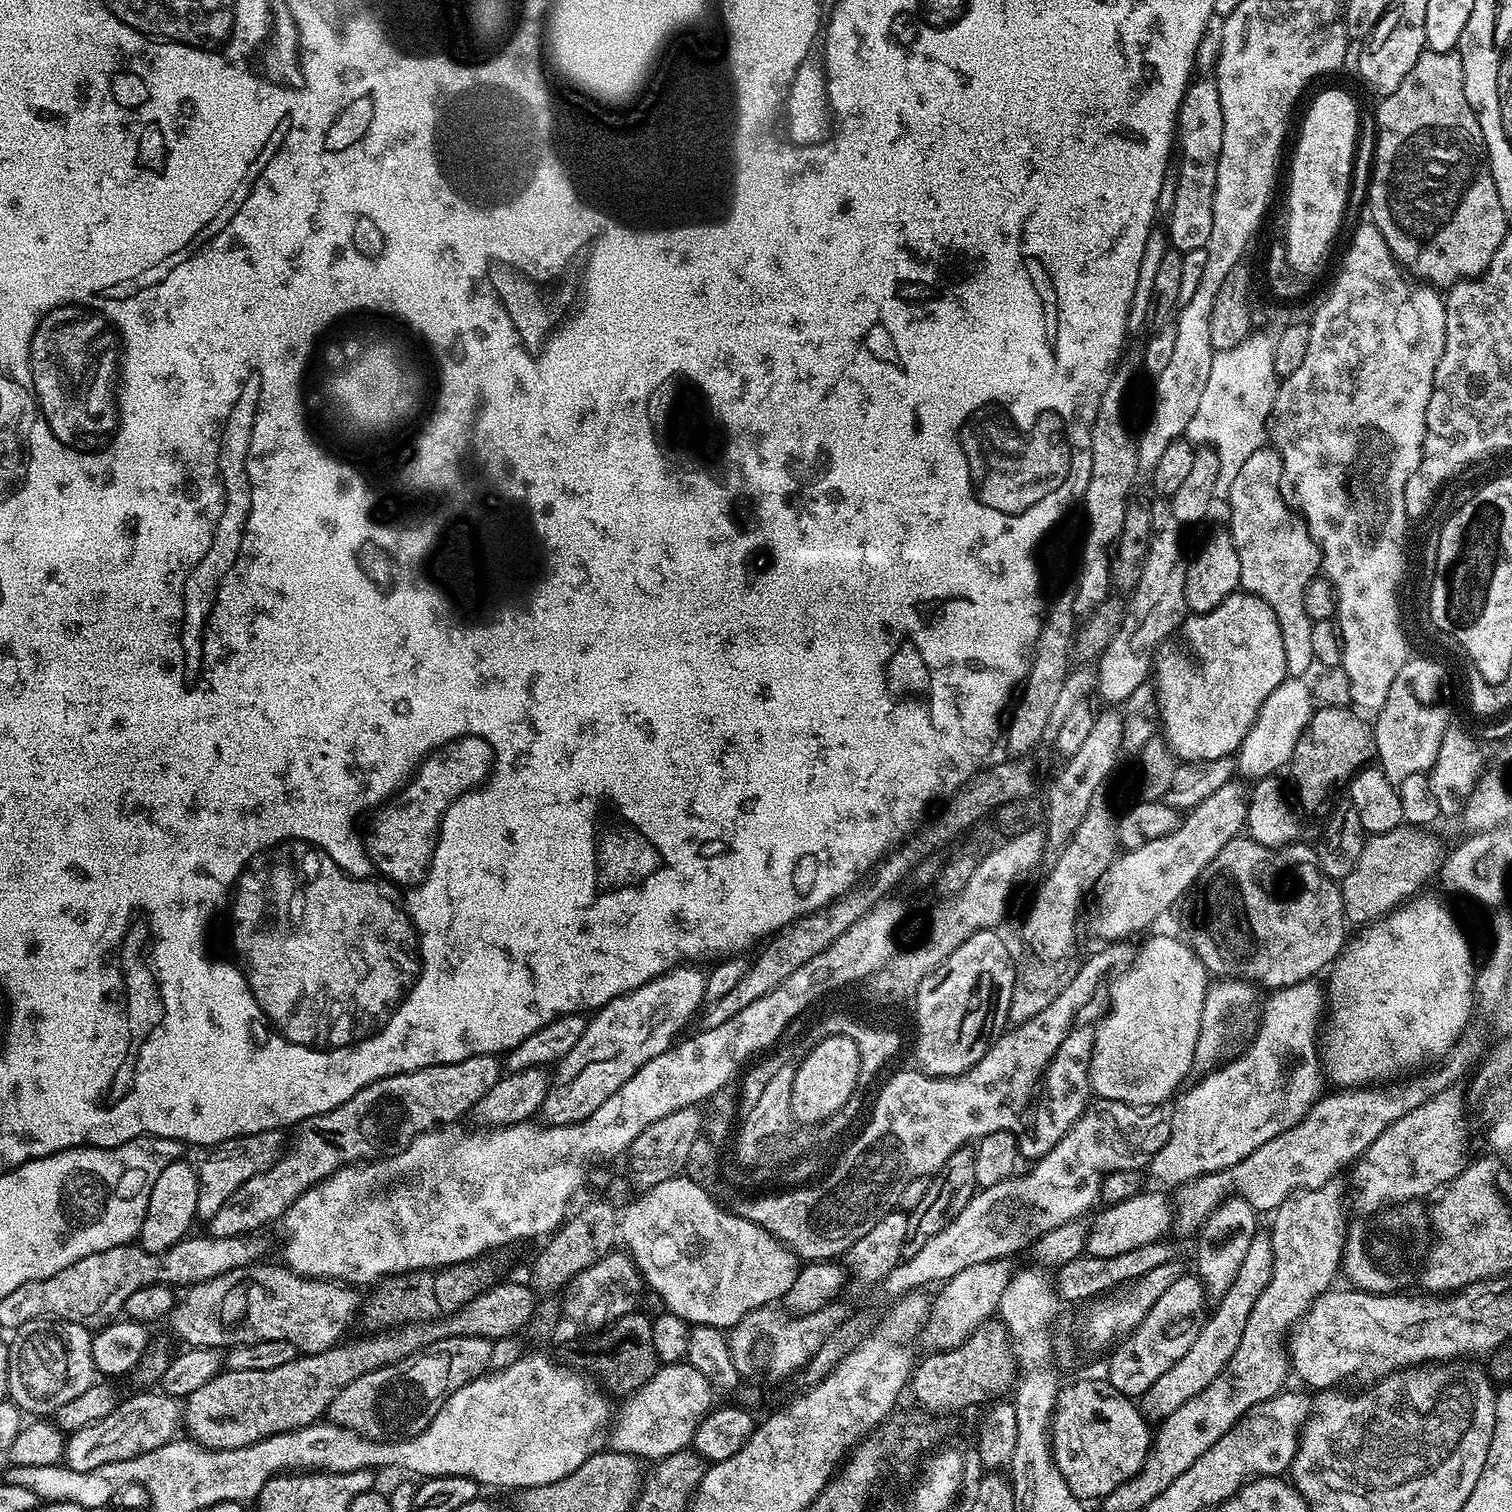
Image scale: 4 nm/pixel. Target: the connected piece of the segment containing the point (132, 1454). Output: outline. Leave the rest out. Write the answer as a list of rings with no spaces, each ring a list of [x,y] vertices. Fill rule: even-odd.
[[[140,1390],[129,1400],[121,1399],[106,1418],[71,1433],[64,1442],[63,1463],[74,1470],[94,1470],[94,1466],[102,1466],[106,1462],[138,1458],[138,1454],[158,1450],[158,1446],[173,1439],[177,1435],[176,1424],[178,1428],[181,1420],[182,1408],[175,1399],[159,1390]]]

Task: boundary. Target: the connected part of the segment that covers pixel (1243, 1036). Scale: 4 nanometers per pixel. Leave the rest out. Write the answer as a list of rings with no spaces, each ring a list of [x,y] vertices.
[[[1224,978],[1209,987],[1204,995],[1196,1053],[1192,1059],[1197,1073],[1207,1074],[1227,1064],[1229,1060],[1244,1055],[1260,1028],[1262,1000],[1261,997],[1256,997],[1255,990],[1257,991],[1243,978]]]

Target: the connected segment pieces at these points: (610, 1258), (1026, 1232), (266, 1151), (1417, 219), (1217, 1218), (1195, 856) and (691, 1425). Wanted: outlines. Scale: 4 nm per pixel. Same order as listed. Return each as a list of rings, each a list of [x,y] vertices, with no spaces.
[[[613,1250],[602,1259],[596,1260],[594,1266],[582,1270],[563,1289],[563,1315],[584,1328],[607,1329],[627,1312],[637,1311],[642,1300],[640,1288],[642,1289],[641,1272],[633,1264],[632,1257],[623,1251]]]
[[[1093,1099],[1082,1116],[1073,1123],[1072,1128],[1044,1157],[1035,1161],[1025,1176],[1013,1175],[998,1182],[997,1185],[981,1187],[975,1196],[966,1202],[966,1206],[950,1223],[943,1228],[918,1254],[901,1259],[899,1264],[890,1270],[888,1277],[882,1282],[882,1288],[893,1292],[901,1298],[910,1292],[923,1289],[923,1284],[936,1284],[954,1278],[962,1270],[975,1264],[1012,1258],[1015,1252],[1027,1249],[1042,1234],[1054,1230],[1071,1220],[1080,1220],[1083,1212],[1100,1198],[1100,1187],[1104,1177],[1118,1170],[1140,1170],[1151,1165],[1152,1156],[1166,1146],[1172,1133],[1172,1114],[1164,1106],[1130,1106],[1117,1100]]]
[[[283,1131],[259,1132],[253,1136],[235,1136],[221,1144],[213,1144],[207,1149],[208,1152],[200,1161],[195,1161],[196,1170],[196,1215],[201,1221],[207,1222],[222,1210],[226,1198],[242,1186],[242,1182],[250,1182],[256,1172],[262,1172],[280,1159],[282,1145],[286,1136]]]
[[[1424,51],[1418,58],[1418,62],[1414,62],[1410,74],[1406,74],[1406,78],[1402,78],[1398,90],[1383,97],[1379,103],[1380,105],[1376,108],[1376,161],[1372,164],[1372,181],[1368,184],[1368,208],[1372,211],[1371,223],[1375,224],[1377,230],[1382,234],[1386,246],[1390,246],[1396,263],[1411,273],[1417,281],[1427,282],[1440,290],[1447,290],[1453,284],[1457,284],[1459,280],[1479,276],[1488,268],[1490,258],[1494,256],[1494,250],[1498,248],[1502,238],[1509,235],[1510,221],[1506,218],[1506,214],[1502,210],[1502,202],[1498,198],[1498,190],[1492,177],[1492,165],[1488,163],[1488,150],[1484,146],[1482,126],[1478,122],[1475,110],[1466,98],[1462,58],[1459,51]]]
[[[1240,1196],[1227,1197],[1204,1219],[1204,1224],[1194,1240],[1196,1243],[1194,1275],[1200,1281],[1205,1297],[1209,1301],[1220,1300],[1222,1294],[1226,1294],[1226,1290],[1230,1290],[1238,1269],[1241,1268],[1242,1261],[1246,1258],[1250,1242],[1258,1230],[1256,1219],[1258,1219],[1256,1209]]]
[[[1233,778],[1230,782],[1226,782],[1226,786],[1214,790],[1210,798],[1198,802],[1189,809],[1174,834],[1147,840],[1142,846],[1121,853],[1104,872],[1093,891],[1090,903],[1085,907],[1083,915],[1077,919],[1075,924],[1077,937],[1092,940],[1098,938],[1102,940],[1100,942],[1126,940],[1130,938],[1128,937],[1130,934],[1144,929],[1162,915],[1187,889],[1189,891],[1195,885],[1202,870],[1214,858],[1214,854],[1218,854],[1222,846],[1237,839],[1245,831],[1249,791],[1249,785],[1243,779]]]
[[[681,1362],[657,1367],[650,1382],[627,1397],[623,1401],[624,1409],[617,1416],[615,1413],[610,1424],[611,1451],[625,1452],[651,1462],[659,1462],[665,1456],[685,1451],[693,1443],[699,1424],[714,1408],[712,1394],[712,1383],[693,1364]]]

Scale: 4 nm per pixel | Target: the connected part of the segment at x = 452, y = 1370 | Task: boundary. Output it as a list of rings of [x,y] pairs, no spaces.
[[[448,1337],[438,1341],[425,1351],[416,1352],[396,1364],[386,1365],[384,1368],[354,1378],[330,1402],[326,1413],[327,1419],[333,1424],[365,1436],[367,1440],[391,1442],[407,1440],[409,1436],[422,1434],[430,1426],[430,1422],[434,1422],[438,1410],[442,1410],[442,1406],[446,1402],[446,1398],[450,1398],[450,1394],[454,1394],[462,1386],[466,1386],[472,1380],[477,1380],[479,1376],[485,1375],[489,1371],[491,1349],[492,1341],[482,1337]]]

